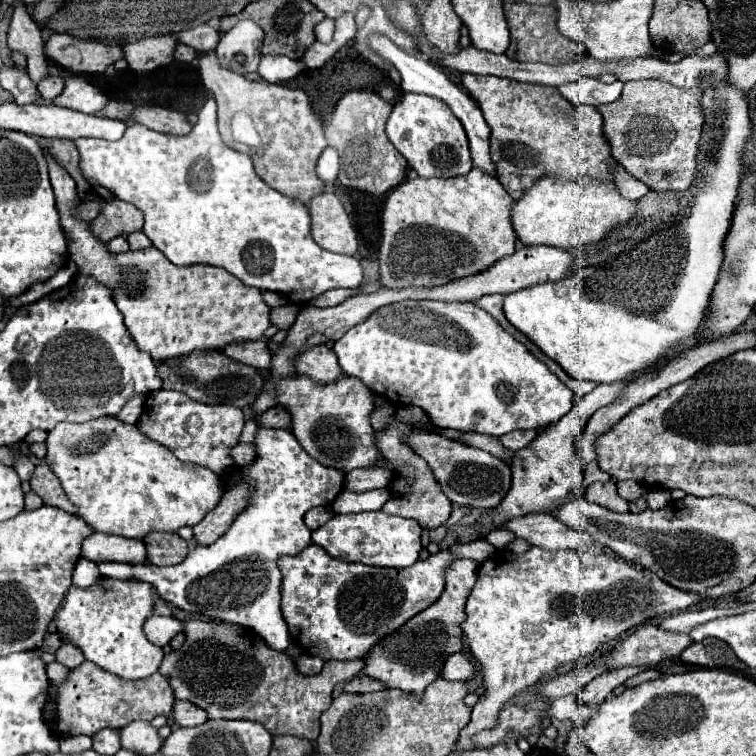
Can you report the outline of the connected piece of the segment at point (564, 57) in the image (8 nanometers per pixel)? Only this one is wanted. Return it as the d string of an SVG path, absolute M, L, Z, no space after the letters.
M506 4L506 20L510 26L510 46L506 56L518 62L544 62L544 64L570 64L580 62L588 56L584 44L576 44L574 40L564 38L564 34L556 26L556 6L520 6L520 4Z

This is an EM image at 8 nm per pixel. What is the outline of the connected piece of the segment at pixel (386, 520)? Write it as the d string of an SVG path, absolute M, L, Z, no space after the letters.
M378 510L360 514L334 514L326 524L312 532L312 542L324 548L332 558L340 558L344 562L362 562L382 568L404 568L412 566L412 562L416 562L420 556L420 534L422 528L416 520L388 516Z

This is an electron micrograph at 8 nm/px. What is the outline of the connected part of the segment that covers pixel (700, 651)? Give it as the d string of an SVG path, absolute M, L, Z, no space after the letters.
M704 638L702 642L692 642L680 656L686 664L702 666L702 668L724 668L734 672L744 672L746 666L736 658L732 648L716 638Z

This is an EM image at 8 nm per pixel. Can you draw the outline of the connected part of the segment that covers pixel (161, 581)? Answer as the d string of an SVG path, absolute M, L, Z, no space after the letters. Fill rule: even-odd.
M260 426L254 442L256 446L256 460L248 464L248 468L238 468L234 476L222 476L226 478L224 484L226 488L238 486L238 484L248 484L248 510L240 512L232 526L220 536L210 546L196 546L190 550L184 562L178 566L152 566L152 564L118 564L118 562L104 562L98 564L100 574L116 580L144 580L152 586L158 588L158 594L186 610L186 612L196 612L204 614L208 618L220 618L224 622L240 624L246 628L256 630L270 648L274 650L286 650L290 640L286 620L282 618L280 612L280 590L282 590L282 574L278 570L278 558L280 556L296 556L300 554L308 544L310 544L310 530L304 524L304 514L314 508L314 506L330 506L336 496L342 492L344 484L344 470L334 470L322 466L318 460L314 460L306 450L298 444L296 436L290 430L280 430L280 428L264 428Z

